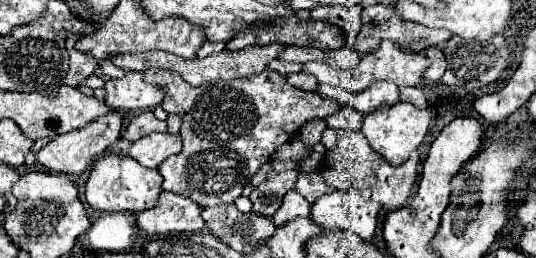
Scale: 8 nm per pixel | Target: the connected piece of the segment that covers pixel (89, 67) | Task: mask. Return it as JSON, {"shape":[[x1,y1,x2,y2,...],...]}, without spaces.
{"shape":[[67,34,67,52,69,52,69,72,65,76,65,84,77,88,81,80,85,80,87,76,93,74,93,70,97,68,95,58,89,52,77,50,75,42,79,40,81,34]]}

